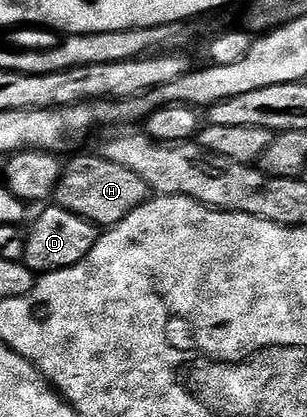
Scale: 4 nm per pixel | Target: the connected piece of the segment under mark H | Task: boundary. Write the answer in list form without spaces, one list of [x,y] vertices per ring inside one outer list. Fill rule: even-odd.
[[[94,154],[78,156],[63,167],[52,200],[57,207],[80,214],[80,218],[99,226],[109,226],[128,218],[128,214],[139,208],[150,195],[150,187],[140,174],[132,174],[132,170],[124,170],[124,166],[116,166],[116,162],[108,162],[101,154]]]

